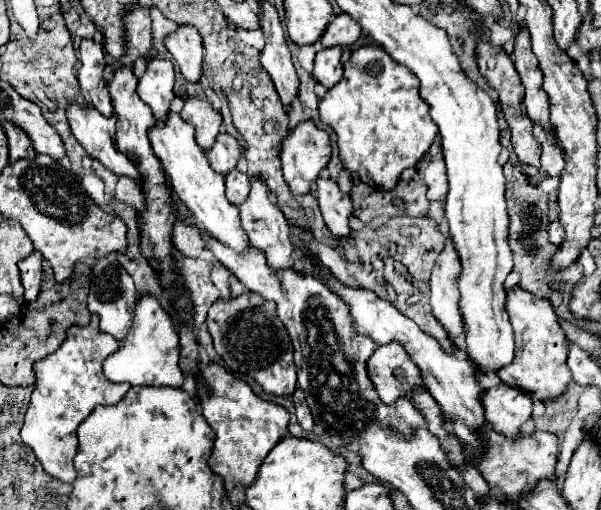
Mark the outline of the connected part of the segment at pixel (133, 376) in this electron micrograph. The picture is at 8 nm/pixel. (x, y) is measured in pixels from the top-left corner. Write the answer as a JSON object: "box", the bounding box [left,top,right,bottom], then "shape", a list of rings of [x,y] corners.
{"box":[103,294,185,388],"shape":[[[143,294],[137,298],[137,308],[133,314],[133,324],[129,328],[129,336],[121,340],[117,352],[105,358],[103,374],[111,382],[129,382],[133,386],[171,386],[181,388],[185,374],[179,368],[179,332],[173,324],[169,312],[159,304],[159,300],[151,294]]]}

